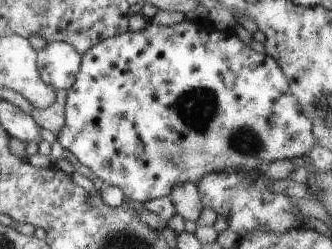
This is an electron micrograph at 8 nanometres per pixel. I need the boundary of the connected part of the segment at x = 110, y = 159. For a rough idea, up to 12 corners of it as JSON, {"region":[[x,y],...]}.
{"region":[[185,18],[82,55],[56,137],[143,203],[308,154],[276,60]]}

